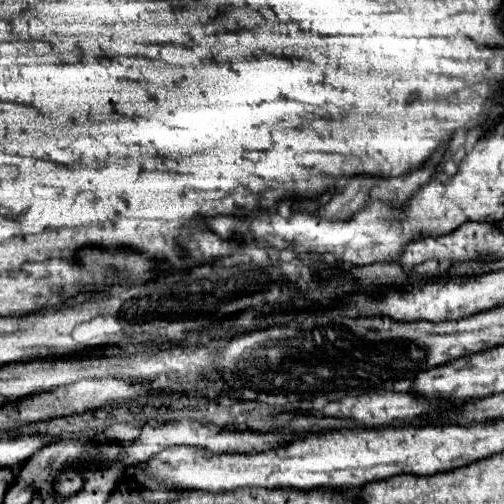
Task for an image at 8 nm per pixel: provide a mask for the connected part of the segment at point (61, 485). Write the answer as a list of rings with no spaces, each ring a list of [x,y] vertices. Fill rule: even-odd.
[[[63,470],[55,476],[55,492],[63,494],[63,492],[77,492],[81,488],[81,476],[75,470]]]

